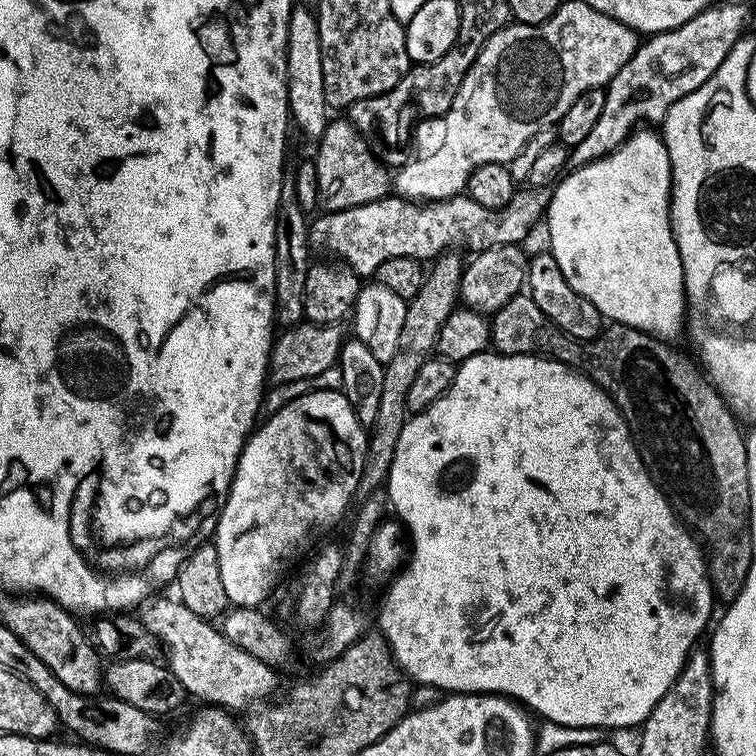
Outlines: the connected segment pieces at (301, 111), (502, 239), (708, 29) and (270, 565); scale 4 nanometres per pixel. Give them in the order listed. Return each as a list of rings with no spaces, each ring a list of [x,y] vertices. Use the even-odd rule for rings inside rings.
[[[296,6],[290,14],[286,42],[286,82],[291,123],[295,127],[297,124],[301,134],[309,136],[312,142],[319,141],[330,122],[330,109],[326,102],[326,85],[322,82],[322,42],[318,38],[316,13],[311,7]]]
[[[521,187],[501,208],[487,208],[474,202],[471,196],[461,194],[451,196],[449,200],[434,200],[431,202],[413,202],[405,200],[396,194],[389,194],[382,200],[375,200],[362,206],[354,206],[337,212],[324,212],[317,215],[308,226],[308,243],[320,252],[329,252],[329,257],[339,258],[347,264],[357,276],[371,277],[386,262],[386,258],[414,258],[421,262],[432,262],[441,253],[449,250],[472,248],[473,253],[490,250],[490,246],[506,246],[507,244],[523,245],[524,239],[532,232],[536,223],[545,219],[548,211],[550,192],[547,187]]]
[[[720,4],[703,8],[698,15],[690,18],[674,30],[649,35],[637,48],[636,53],[614,74],[614,78],[604,88],[606,106],[590,134],[582,142],[571,145],[568,163],[572,168],[580,168],[609,156],[614,149],[622,147],[625,140],[641,126],[663,121],[665,114],[686,94],[698,90],[702,82],[726,62],[726,54],[745,35],[748,24],[748,8],[744,4]]]
[[[340,390],[334,392],[310,391],[304,396],[294,398],[294,402],[282,406],[282,410],[271,413],[267,419],[268,421],[265,424],[263,421],[253,431],[244,443],[243,450],[240,451],[240,457],[236,463],[236,472],[232,475],[232,484],[228,487],[228,494],[222,501],[224,509],[221,510],[220,521],[216,524],[214,543],[218,550],[218,570],[222,570],[222,587],[226,589],[226,598],[229,605],[237,608],[260,608],[263,605],[263,600],[271,594],[272,587],[279,582],[280,575],[315,542],[316,536],[322,535],[331,524],[336,524],[343,518],[348,504],[353,503],[355,487],[358,486],[359,475],[362,474],[363,458],[367,452],[366,428],[355,417],[350,402],[347,401]]]

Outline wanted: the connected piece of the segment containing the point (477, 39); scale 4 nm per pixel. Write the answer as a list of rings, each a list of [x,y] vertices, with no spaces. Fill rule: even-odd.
[[[476,24],[476,36],[472,36],[472,32],[468,32],[468,28],[460,28],[454,46],[446,54],[442,54],[442,58],[438,58],[432,64],[412,64],[407,74],[398,82],[398,86],[394,86],[389,92],[384,92],[381,96],[371,96],[365,100],[354,102],[347,108],[347,119],[355,126],[357,132],[372,145],[376,155],[383,159],[385,165],[403,166],[408,163],[410,145],[414,140],[416,125],[420,123],[422,118],[439,116],[441,112],[450,110],[458,86],[464,75],[470,70],[470,66],[476,55],[479,54],[485,39],[486,33],[480,29],[480,24]]]

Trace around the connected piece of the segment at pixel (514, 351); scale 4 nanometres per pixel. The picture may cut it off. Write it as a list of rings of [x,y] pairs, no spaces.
[[[521,294],[510,298],[502,310],[491,313],[491,347],[501,356],[547,356],[567,364],[569,368],[583,370],[598,387],[603,388],[624,416],[628,429],[632,431],[632,440],[636,443],[636,452],[644,461],[646,470],[652,475],[652,481],[664,489],[672,509],[681,521],[699,539],[706,549],[708,576],[712,579],[712,591],[717,601],[730,602],[738,598],[754,558],[752,552],[752,516],[750,506],[750,482],[748,481],[748,442],[745,433],[740,433],[729,403],[719,391],[706,379],[699,367],[688,364],[688,360],[667,340],[660,340],[649,332],[631,328],[625,324],[609,323],[587,352],[581,341],[567,336],[538,306],[532,297]]]

